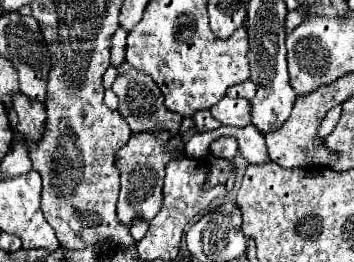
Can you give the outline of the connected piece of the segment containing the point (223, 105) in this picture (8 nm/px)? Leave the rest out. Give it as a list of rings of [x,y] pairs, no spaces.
[[[223,97],[217,105],[213,105],[211,115],[223,125],[247,127],[251,125],[251,101],[249,99],[229,99]]]

